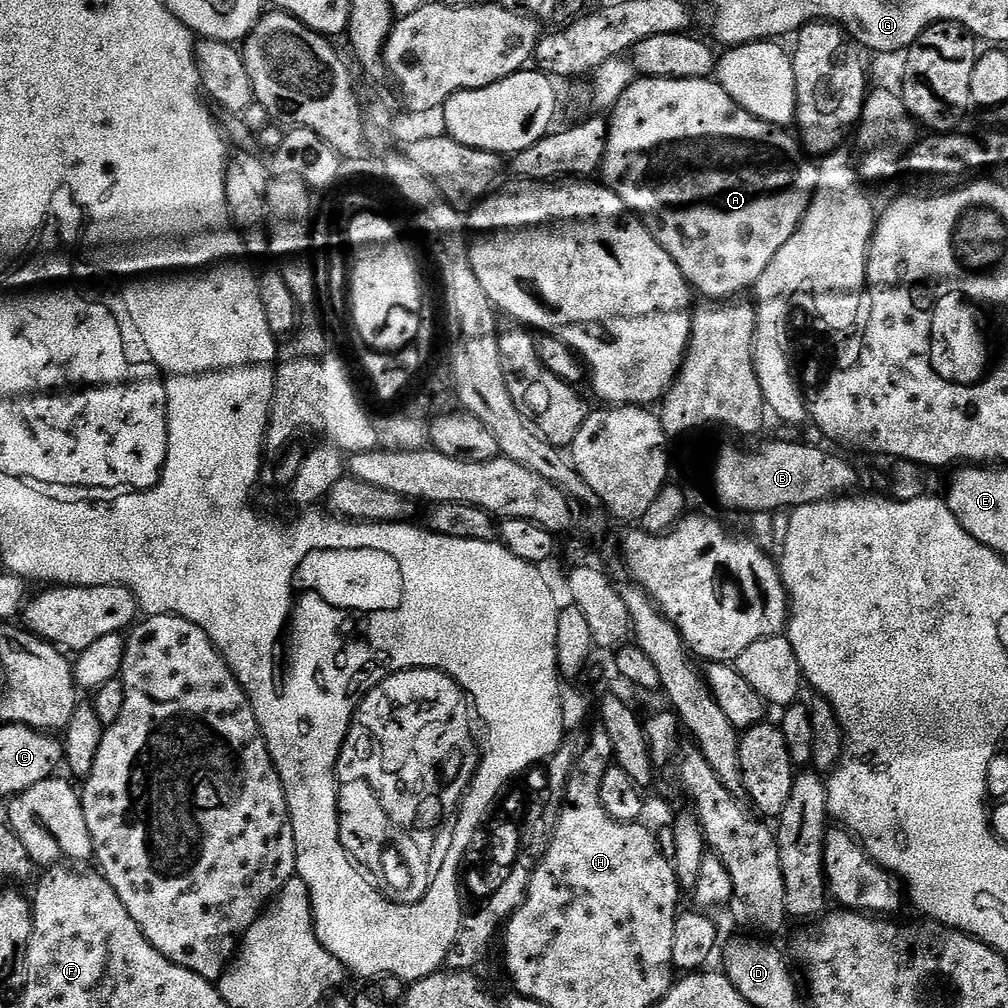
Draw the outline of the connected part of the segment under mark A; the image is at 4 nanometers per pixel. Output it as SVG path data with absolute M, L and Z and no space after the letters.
M649 76L637 78L632 81L632 85L630 85L622 96L616 100L615 104L612 105L610 115L607 117L607 122L608 141L606 142L606 154L604 155L603 162L600 164L599 170L599 175L601 177L604 176L604 180L602 179L603 187L609 188L614 194L618 194L618 198L622 198L622 202L626 205L628 211L639 216L640 219L643 220L644 224L650 230L650 234L662 246L662 250L666 250L666 254L670 254L670 258L674 258L678 270L682 270L682 274L688 280L689 285L691 285L699 295L701 292L704 298L711 298L713 301L727 300L735 297L737 294L744 294L747 288L749 291L749 289L756 285L758 278L762 278L762 270L766 270L766 266L770 266L770 262L774 259L774 254L778 254L778 250L782 250L782 246L789 240L790 234L794 234L794 230L802 222L802 218L806 214L806 210L814 198L814 190L818 186L818 167L806 155L805 149L798 143L797 137L795 135L787 136L787 134L784 133L787 131L785 131L783 127L767 124L764 120L754 118L754 114L750 114L745 108L738 106L738 102L734 102L734 98L730 98L730 94L726 94L724 87L712 78L705 78L702 80L671 80L670 78L650 78Z

